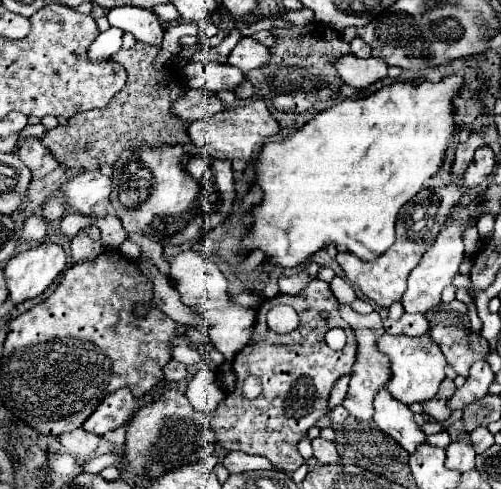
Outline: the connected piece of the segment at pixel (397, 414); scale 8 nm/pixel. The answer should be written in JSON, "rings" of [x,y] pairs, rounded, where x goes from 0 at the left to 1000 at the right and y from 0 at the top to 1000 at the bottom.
{"rings":[[[768,791],[756,796],[749,812],[745,861],[760,881],[776,885],[816,926],[824,926],[828,914],[848,902],[848,890],[836,877],[836,869],[824,861],[824,845],[816,840],[816,832],[800,828],[800,820],[780,816]]]}

